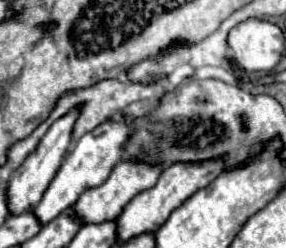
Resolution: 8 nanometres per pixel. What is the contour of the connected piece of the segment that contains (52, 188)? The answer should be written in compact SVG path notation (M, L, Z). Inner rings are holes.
M107 121L99 125L95 131L83 135L77 141L77 147L71 153L71 157L61 163L43 199L33 207L33 215L37 217L37 221L41 221L41 225L47 225L55 217L59 217L63 211L71 209L85 189L93 189L101 185L101 181L109 177L113 165L117 165L117 161L123 157L123 143L127 141L127 137L129 137L129 127L125 123L115 123L115 121Z

